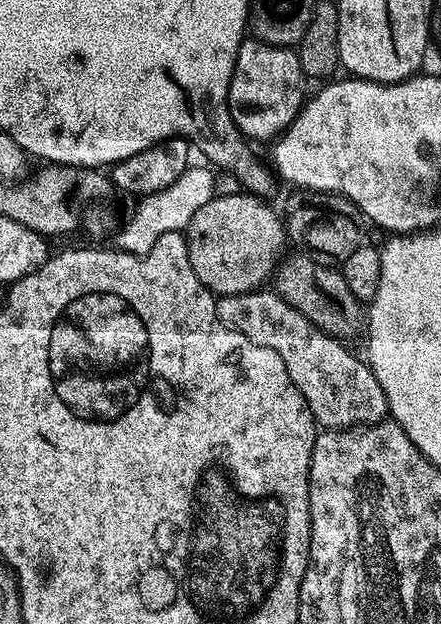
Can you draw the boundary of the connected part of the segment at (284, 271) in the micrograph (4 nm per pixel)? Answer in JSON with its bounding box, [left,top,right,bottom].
[271,252,362,340]

